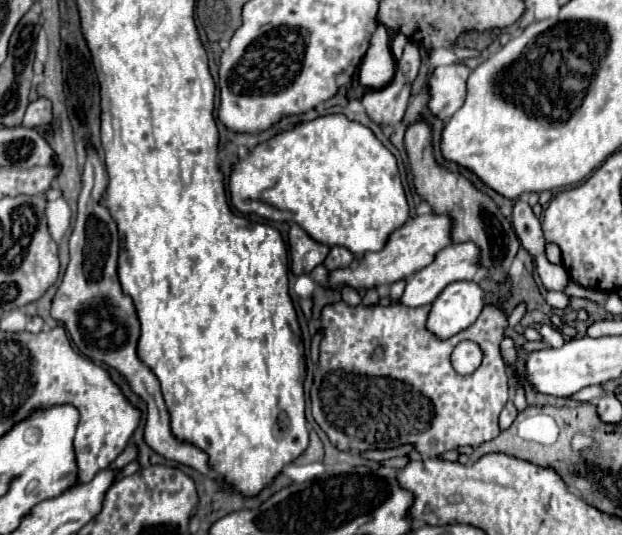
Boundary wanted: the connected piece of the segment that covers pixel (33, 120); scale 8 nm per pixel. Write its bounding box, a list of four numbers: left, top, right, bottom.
[23,99,51,127]

